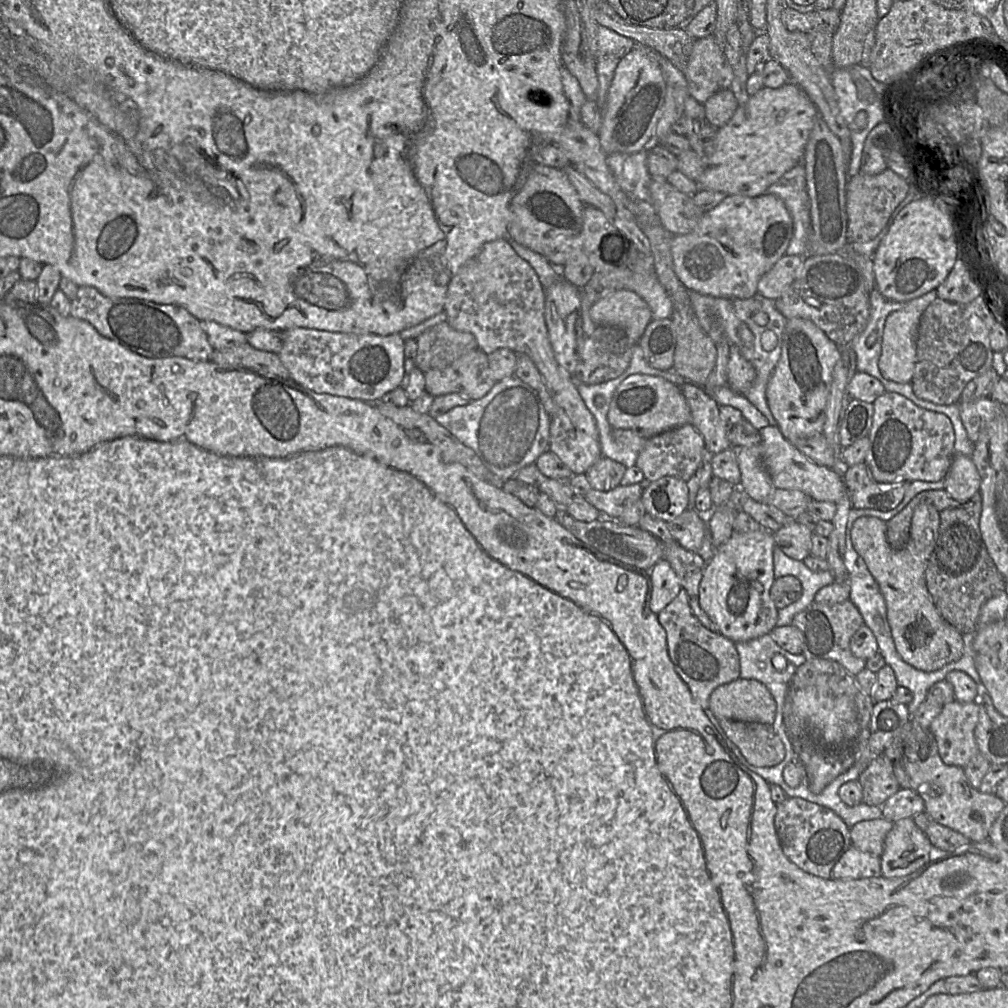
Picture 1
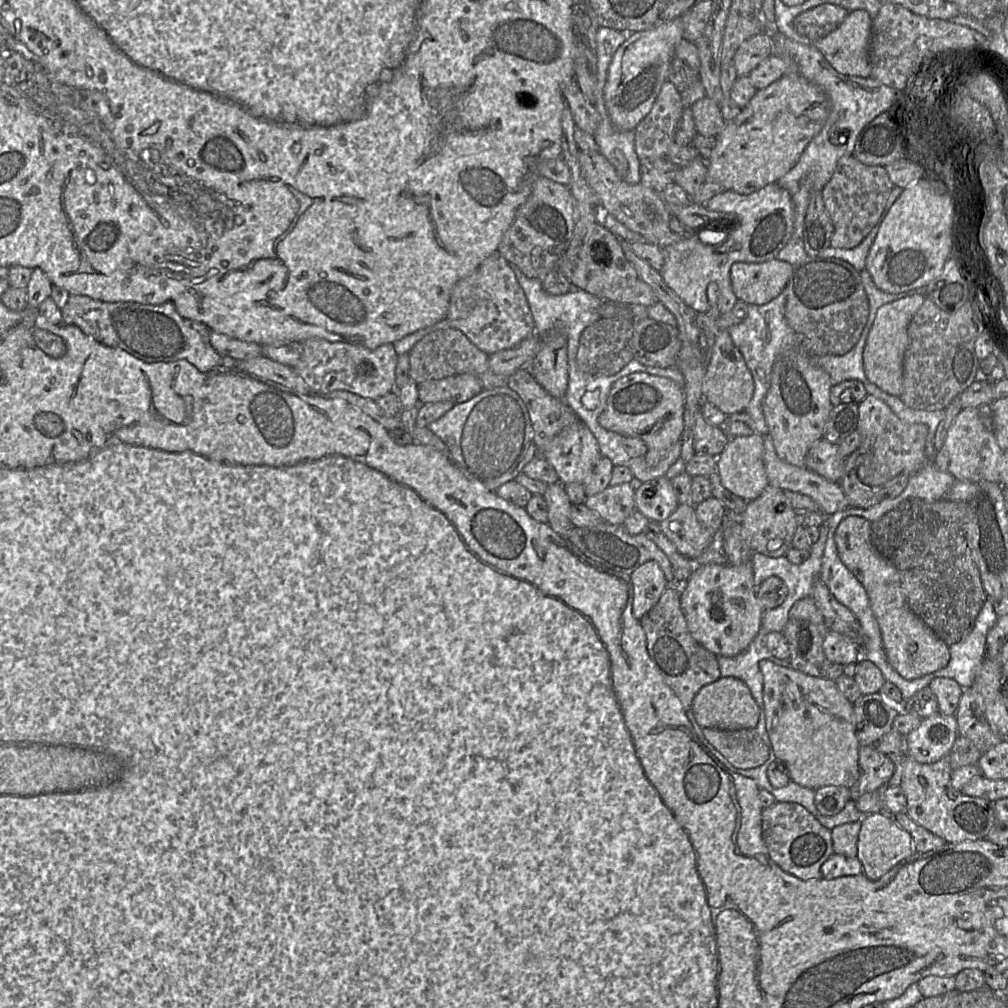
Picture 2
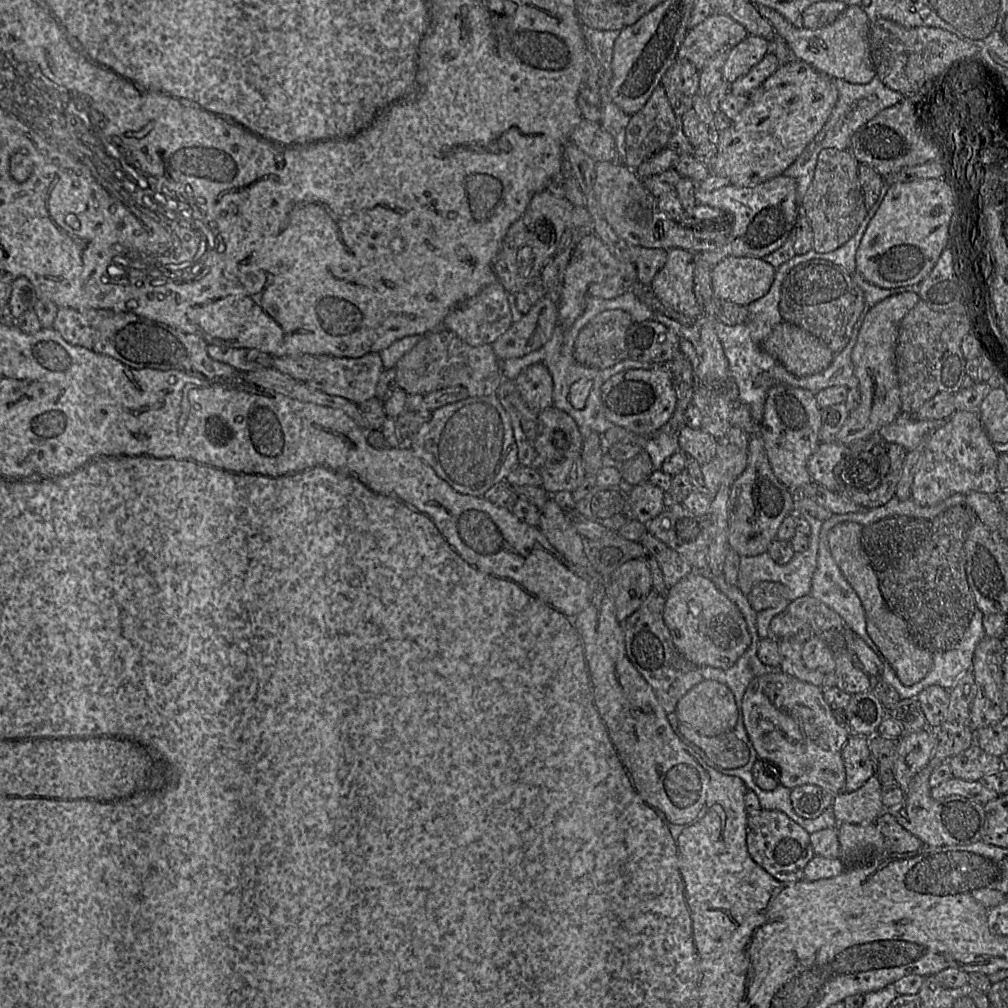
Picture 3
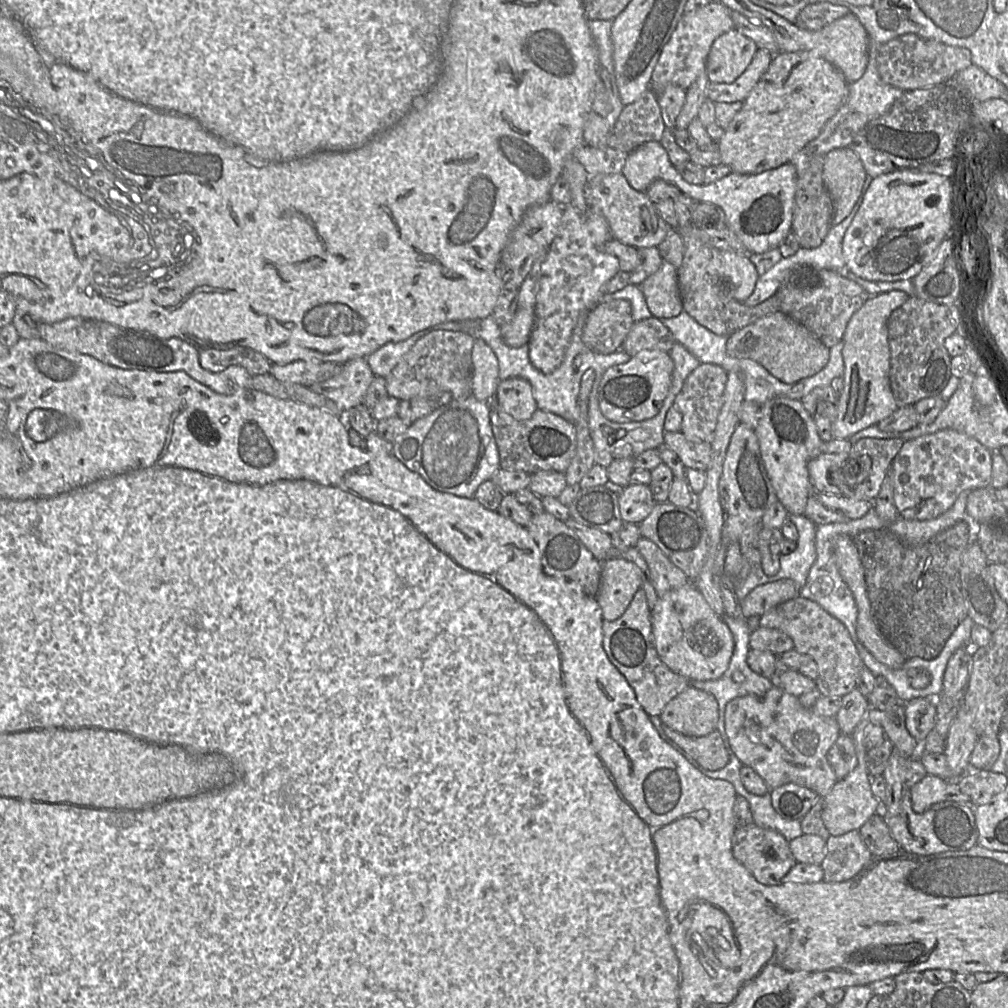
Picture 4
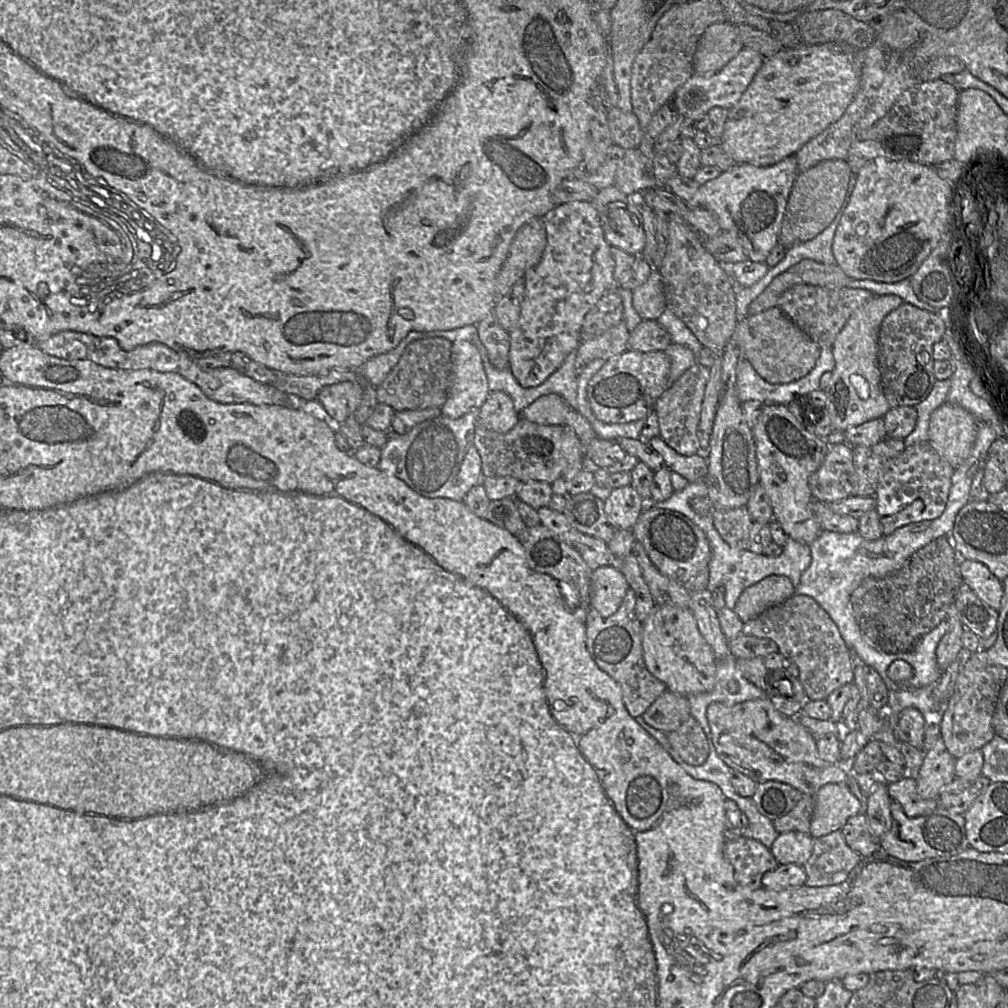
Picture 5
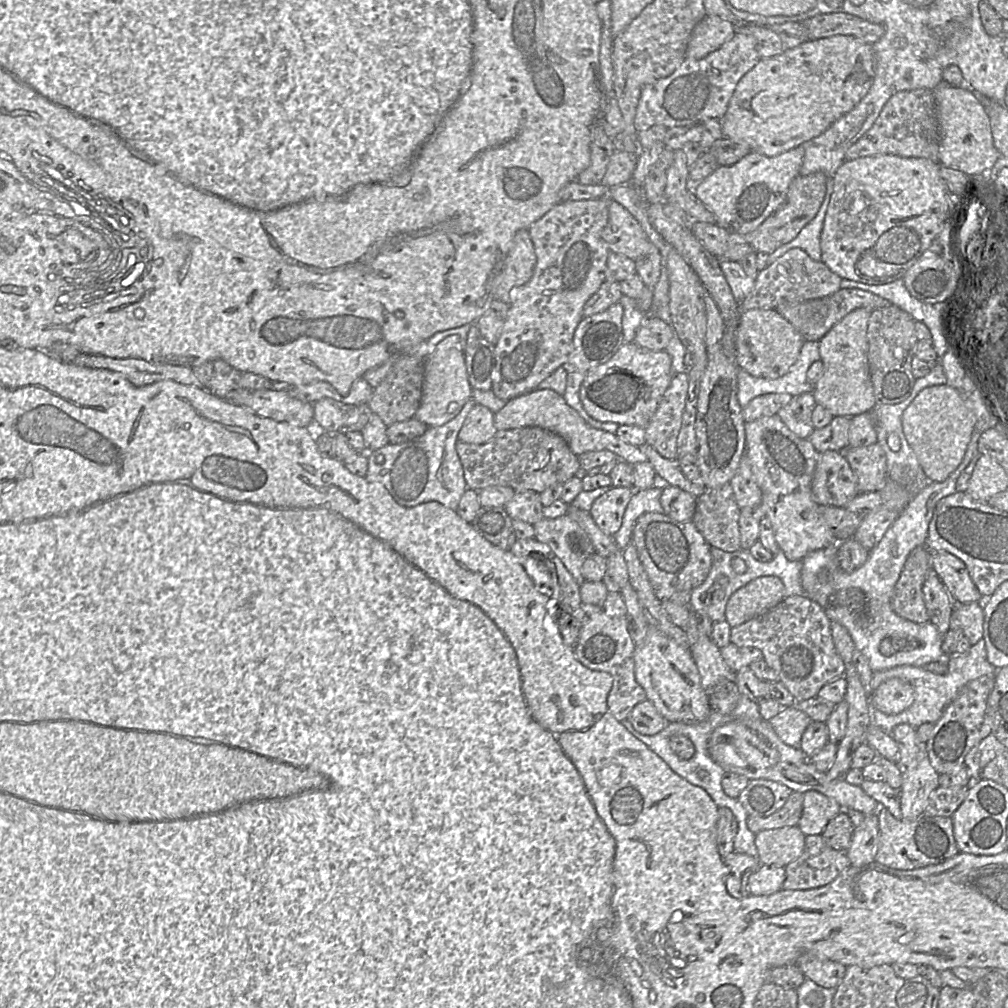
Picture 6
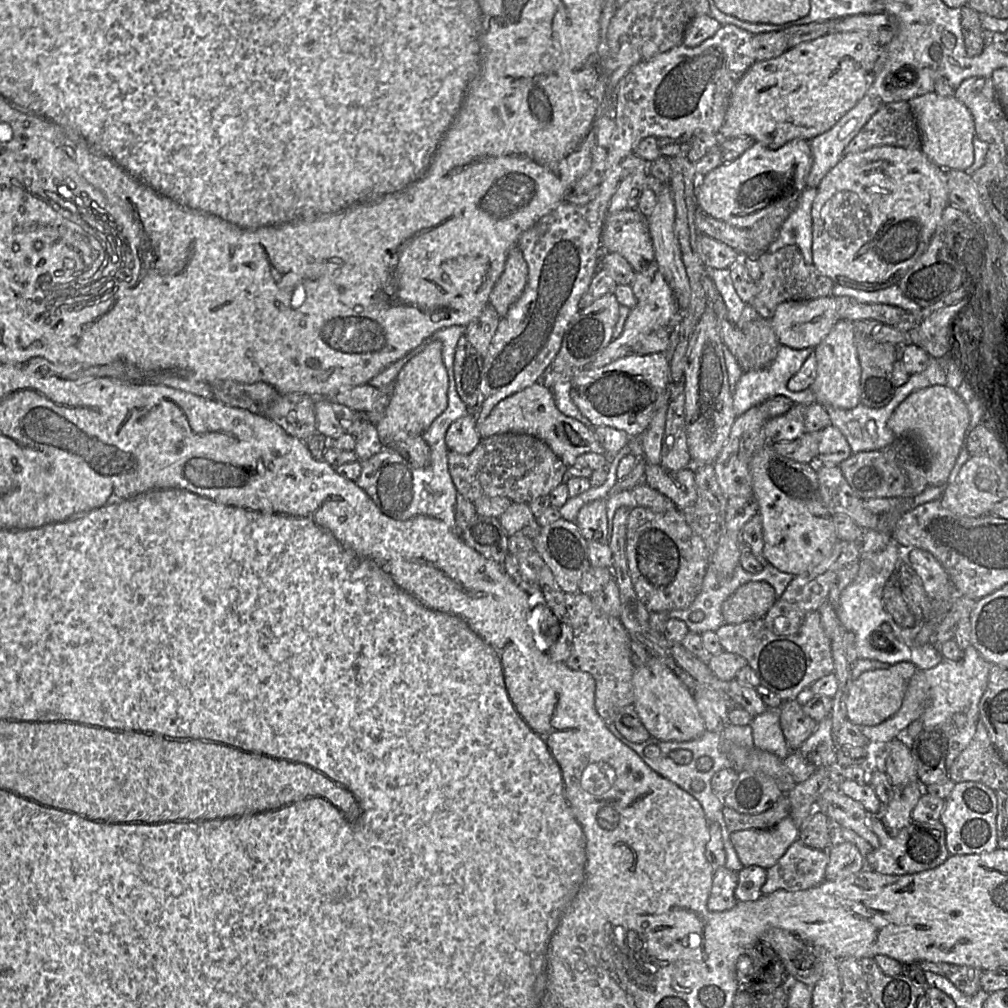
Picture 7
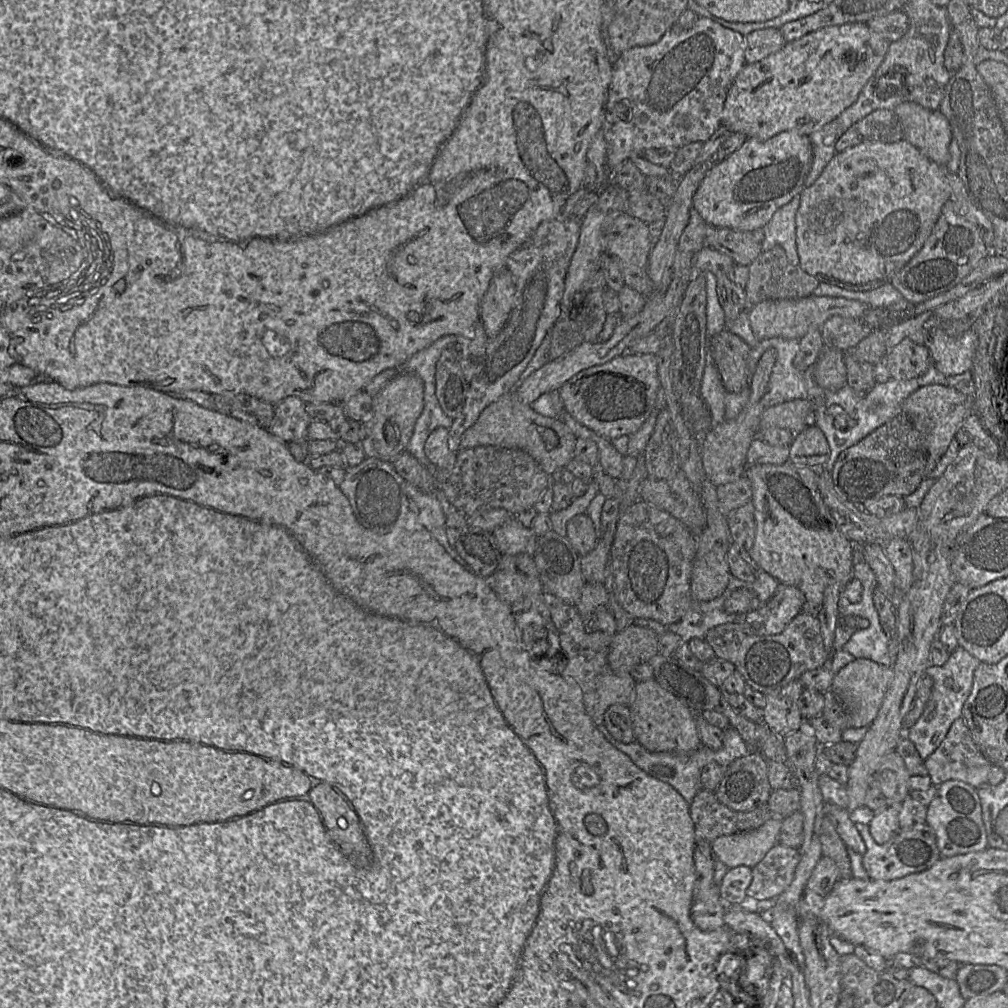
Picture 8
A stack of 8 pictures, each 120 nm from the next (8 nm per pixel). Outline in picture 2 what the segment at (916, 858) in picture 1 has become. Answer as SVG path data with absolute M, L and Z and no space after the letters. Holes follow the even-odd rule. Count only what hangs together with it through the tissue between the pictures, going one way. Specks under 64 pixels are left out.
M880 812L869 814L861 819L856 857L862 863L862 874L869 879L880 879L897 863L911 856L914 852L910 833L900 827L891 815Z

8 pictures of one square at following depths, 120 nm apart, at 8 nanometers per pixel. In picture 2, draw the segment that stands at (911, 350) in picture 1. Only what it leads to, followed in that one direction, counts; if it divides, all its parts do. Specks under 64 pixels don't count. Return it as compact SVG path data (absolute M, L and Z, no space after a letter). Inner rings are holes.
M916 294L882 305L868 334L863 351L865 374L870 382L890 395L902 393L904 359L909 347L908 326L924 300L924 295Z

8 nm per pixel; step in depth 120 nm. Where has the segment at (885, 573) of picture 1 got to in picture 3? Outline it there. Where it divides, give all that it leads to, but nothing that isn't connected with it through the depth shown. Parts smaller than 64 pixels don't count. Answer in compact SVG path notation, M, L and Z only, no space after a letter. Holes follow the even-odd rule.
M845 521L837 524L829 532L829 548L835 562L861 600L870 639L889 662L898 679L904 685L910 686L922 680L931 670L933 653L915 644L905 620L888 607L877 574L862 547L862 530L863 526L856 522Z

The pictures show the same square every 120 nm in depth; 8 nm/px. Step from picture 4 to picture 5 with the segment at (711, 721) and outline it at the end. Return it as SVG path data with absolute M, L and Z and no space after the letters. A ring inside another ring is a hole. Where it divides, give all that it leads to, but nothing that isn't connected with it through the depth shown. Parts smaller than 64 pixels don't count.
M665 691L642 714L642 719L649 726L670 733L692 718L687 696Z

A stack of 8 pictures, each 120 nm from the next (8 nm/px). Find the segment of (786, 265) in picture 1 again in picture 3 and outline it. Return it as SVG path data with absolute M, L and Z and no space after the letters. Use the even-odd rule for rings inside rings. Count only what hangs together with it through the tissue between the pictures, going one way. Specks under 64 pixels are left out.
M727 257L712 270L714 295L723 302L733 302L747 307L769 291L775 272L776 268L760 258Z

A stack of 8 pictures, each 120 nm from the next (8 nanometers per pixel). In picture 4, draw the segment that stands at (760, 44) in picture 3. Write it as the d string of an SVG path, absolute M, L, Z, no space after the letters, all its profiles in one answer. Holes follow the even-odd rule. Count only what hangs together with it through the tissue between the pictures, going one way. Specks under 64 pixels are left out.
M737 29L719 36L712 44L706 62L711 83L732 83L750 65L758 50L756 43Z

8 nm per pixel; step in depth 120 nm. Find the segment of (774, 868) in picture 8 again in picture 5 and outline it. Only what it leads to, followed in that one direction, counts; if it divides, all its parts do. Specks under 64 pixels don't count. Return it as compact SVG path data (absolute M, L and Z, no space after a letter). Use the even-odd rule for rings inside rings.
M841 830L815 838L812 855L803 864L807 874L805 885L816 887L840 884L861 858L848 846Z

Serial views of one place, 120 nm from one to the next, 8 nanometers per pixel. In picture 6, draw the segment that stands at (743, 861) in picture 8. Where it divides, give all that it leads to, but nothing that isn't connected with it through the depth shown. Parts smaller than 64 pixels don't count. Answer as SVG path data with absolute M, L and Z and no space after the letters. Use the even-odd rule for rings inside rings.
M798 826L762 830L755 834L757 858L766 866L785 867L801 856L805 840Z

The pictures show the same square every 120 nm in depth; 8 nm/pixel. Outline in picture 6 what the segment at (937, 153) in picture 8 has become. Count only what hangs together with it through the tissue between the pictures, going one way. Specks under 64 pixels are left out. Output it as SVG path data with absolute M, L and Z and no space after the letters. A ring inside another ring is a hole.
M949 86L936 87L933 95L940 129L938 163L969 177L991 170L999 158L999 152L993 143L989 115L976 94L967 87Z

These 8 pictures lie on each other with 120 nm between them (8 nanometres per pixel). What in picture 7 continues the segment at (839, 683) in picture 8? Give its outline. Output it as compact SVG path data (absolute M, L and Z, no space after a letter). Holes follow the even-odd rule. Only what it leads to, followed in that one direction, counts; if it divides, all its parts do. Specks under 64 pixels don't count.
M899 662L888 668L868 670L851 678L846 686L847 720L859 726L877 725L893 716L901 707L907 681L920 669L912 662Z

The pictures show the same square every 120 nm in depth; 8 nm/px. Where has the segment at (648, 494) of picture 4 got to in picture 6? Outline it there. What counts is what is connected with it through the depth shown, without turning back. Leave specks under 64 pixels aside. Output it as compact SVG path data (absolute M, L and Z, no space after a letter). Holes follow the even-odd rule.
M613 487L593 502L589 512L606 535L613 536L619 530L627 505L637 491L633 487Z

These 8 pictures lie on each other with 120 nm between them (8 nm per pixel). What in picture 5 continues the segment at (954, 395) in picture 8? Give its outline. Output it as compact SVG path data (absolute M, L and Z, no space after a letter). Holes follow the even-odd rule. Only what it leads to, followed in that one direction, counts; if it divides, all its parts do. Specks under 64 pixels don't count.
M944 402L930 415L928 444L955 469L969 456L978 433L978 421L967 409Z

